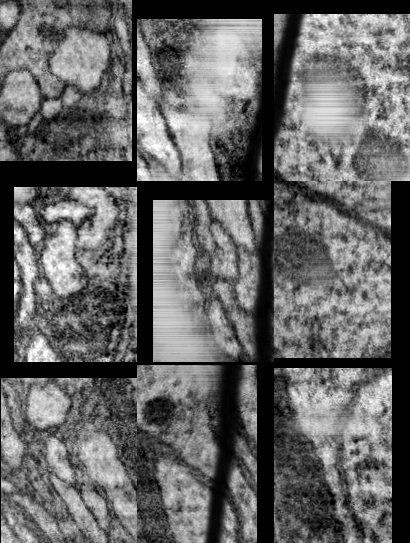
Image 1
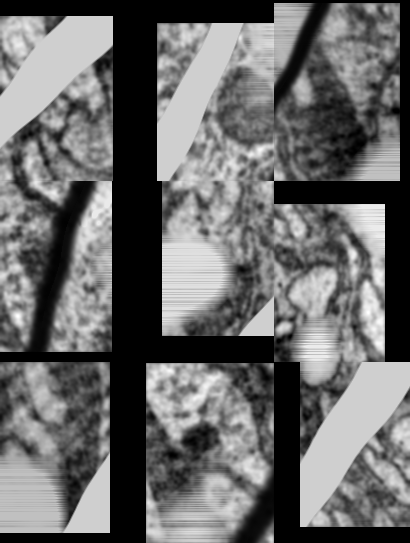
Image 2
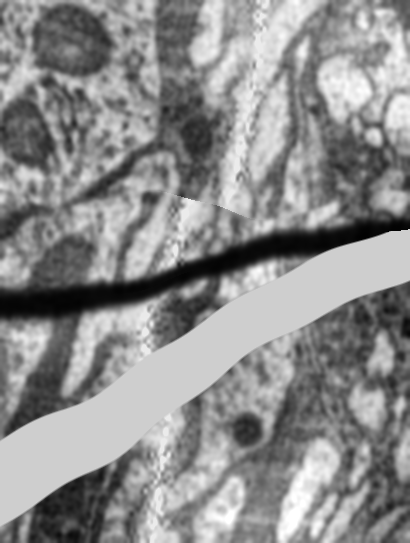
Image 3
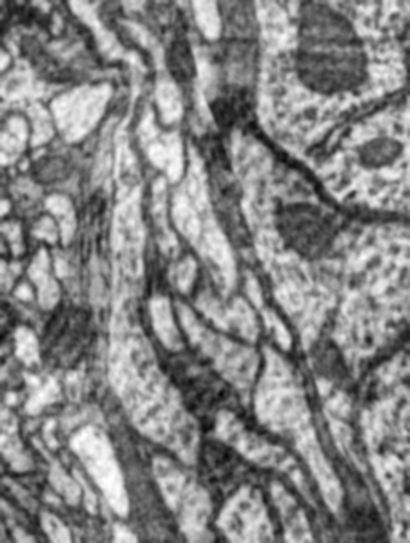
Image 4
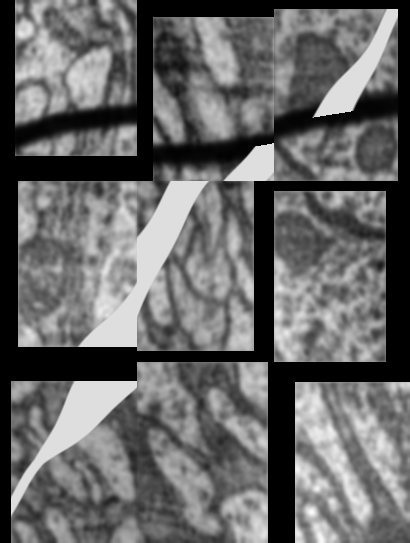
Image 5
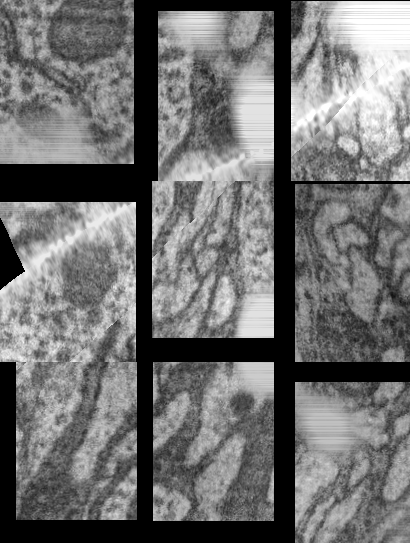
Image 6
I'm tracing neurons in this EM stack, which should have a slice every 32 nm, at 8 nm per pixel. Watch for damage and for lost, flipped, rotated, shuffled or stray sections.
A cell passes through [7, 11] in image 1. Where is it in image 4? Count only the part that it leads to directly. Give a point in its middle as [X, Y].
[0, 60]

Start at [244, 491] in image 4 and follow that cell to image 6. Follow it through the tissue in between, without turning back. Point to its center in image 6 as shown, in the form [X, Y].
[164, 511]

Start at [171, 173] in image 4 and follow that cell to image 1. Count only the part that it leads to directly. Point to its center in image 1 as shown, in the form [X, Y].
[152, 133]

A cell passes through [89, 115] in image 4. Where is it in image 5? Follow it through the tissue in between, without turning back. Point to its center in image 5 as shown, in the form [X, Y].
[89, 77]

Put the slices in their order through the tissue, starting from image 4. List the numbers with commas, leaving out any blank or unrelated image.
4, 5, 6, 2, 3, 1

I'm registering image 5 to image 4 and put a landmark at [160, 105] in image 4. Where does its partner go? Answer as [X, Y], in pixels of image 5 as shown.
[161, 126]

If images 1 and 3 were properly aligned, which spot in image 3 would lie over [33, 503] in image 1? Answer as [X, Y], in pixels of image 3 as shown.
[386, 514]

